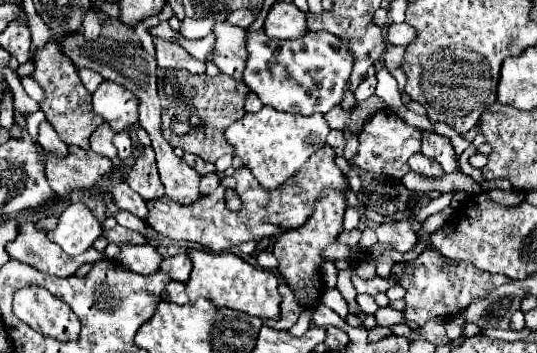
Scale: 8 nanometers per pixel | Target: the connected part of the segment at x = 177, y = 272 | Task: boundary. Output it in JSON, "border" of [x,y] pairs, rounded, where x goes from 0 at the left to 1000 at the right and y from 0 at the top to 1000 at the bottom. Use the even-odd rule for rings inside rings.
{"border":[[[333,717],[333,722],[322,722],[322,728],[311,728],[304,734],[300,745],[300,768],[307,768],[318,790],[326,796],[337,796],[337,802],[348,802],[352,790],[352,773],[356,773],[356,734],[352,734],[352,717]]]}

